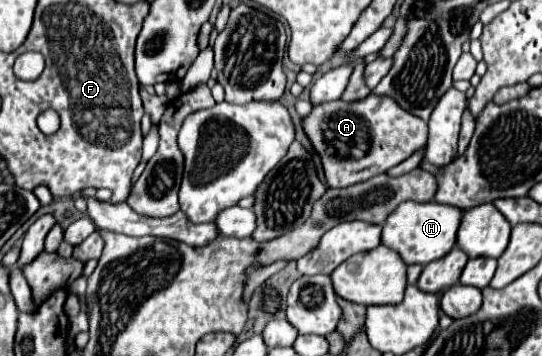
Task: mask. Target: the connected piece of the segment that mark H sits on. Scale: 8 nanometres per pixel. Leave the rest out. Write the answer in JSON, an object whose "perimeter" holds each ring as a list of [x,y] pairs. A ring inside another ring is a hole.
{"perimeter":[[[402,202],[386,220],[382,228],[382,244],[400,254],[406,264],[426,266],[432,260],[444,258],[456,246],[456,230],[460,226],[462,210],[438,202]]]}

